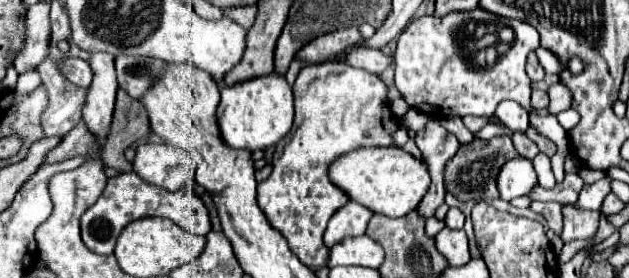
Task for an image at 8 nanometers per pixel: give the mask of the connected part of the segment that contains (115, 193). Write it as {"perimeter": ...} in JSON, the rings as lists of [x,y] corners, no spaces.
{"perimeter":[[[121,173],[119,177],[109,179],[103,195],[95,205],[91,205],[83,217],[81,217],[81,237],[87,249],[99,255],[111,255],[115,249],[115,241],[125,225],[129,225],[135,219],[143,217],[167,217],[179,227],[185,227],[185,231],[195,233],[195,235],[207,235],[211,231],[211,219],[205,203],[201,201],[199,195],[195,195],[193,185],[187,183],[179,191],[171,193],[165,191],[163,187],[155,187],[145,183],[137,173]]]}

